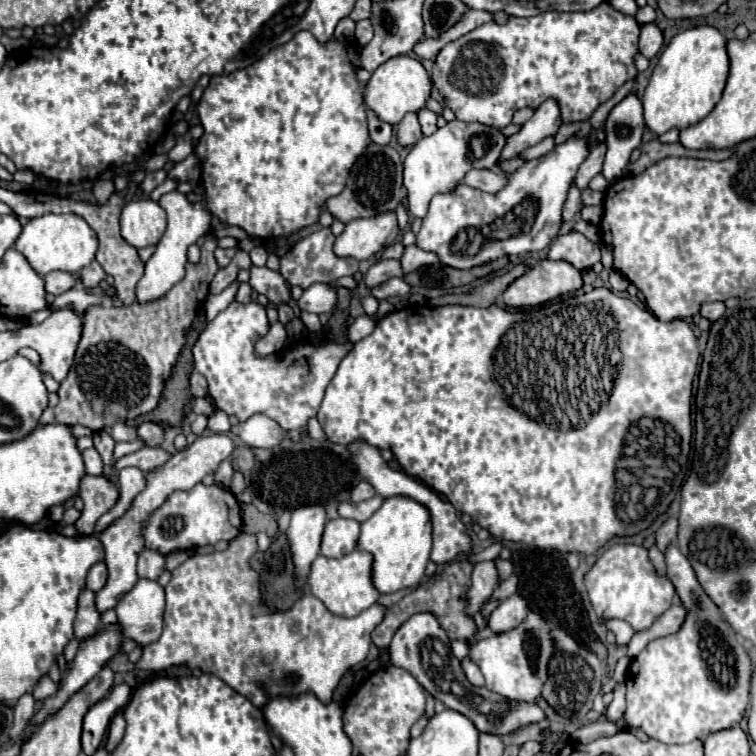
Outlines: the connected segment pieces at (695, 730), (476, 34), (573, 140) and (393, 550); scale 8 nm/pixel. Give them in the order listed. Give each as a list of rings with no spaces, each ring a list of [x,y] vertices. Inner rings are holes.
[[[670,543],[664,551],[666,557],[666,575],[674,583],[684,607],[688,609],[686,621],[676,635],[654,639],[648,647],[632,659],[628,675],[626,675],[626,721],[632,727],[642,729],[648,737],[658,739],[662,743],[690,743],[694,739],[704,741],[710,733],[734,727],[744,717],[744,711],[750,701],[750,657],[746,651],[746,643],[734,633],[734,629],[722,619],[718,607],[710,601],[710,597],[700,587],[696,573],[690,561],[680,553],[676,543]],[[702,641],[710,641],[710,651],[706,657],[706,649],[702,649]]]
[[[602,3],[584,13],[546,11],[534,17],[508,17],[504,25],[490,21],[440,49],[434,61],[432,81],[444,97],[444,105],[450,107],[460,121],[478,121],[502,129],[512,121],[518,109],[536,109],[550,97],[558,99],[564,123],[584,121],[598,105],[606,103],[620,85],[636,77],[634,55],[638,53],[638,35],[638,21],[622,15],[610,3]]]
[[[572,135],[546,153],[546,157],[526,161],[520,169],[508,173],[506,185],[498,193],[456,185],[450,193],[434,195],[422,219],[416,245],[424,251],[434,251],[444,265],[454,269],[472,269],[504,255],[524,255],[548,247],[552,231],[554,237],[558,237],[562,227],[562,205],[588,153],[588,139]]]
[[[404,495],[386,497],[380,509],[362,523],[358,549],[374,555],[372,581],[380,593],[394,593],[418,585],[424,577],[424,569],[432,551],[430,511],[422,503]]]

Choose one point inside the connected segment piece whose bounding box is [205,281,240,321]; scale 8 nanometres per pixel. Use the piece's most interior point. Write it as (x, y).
(214, 304)

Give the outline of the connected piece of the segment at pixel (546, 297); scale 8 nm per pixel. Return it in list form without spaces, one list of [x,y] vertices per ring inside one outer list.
[[[540,259],[532,269],[508,285],[508,289],[502,293],[502,299],[510,307],[530,307],[542,305],[580,287],[580,269],[574,269],[574,265],[568,261]]]

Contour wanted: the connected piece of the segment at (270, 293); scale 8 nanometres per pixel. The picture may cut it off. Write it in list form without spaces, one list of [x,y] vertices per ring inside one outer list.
[[[252,265],[250,267],[250,285],[254,291],[266,295],[268,301],[274,305],[278,305],[280,301],[288,303],[288,299],[290,299],[284,277],[278,271],[272,271],[268,267]]]

